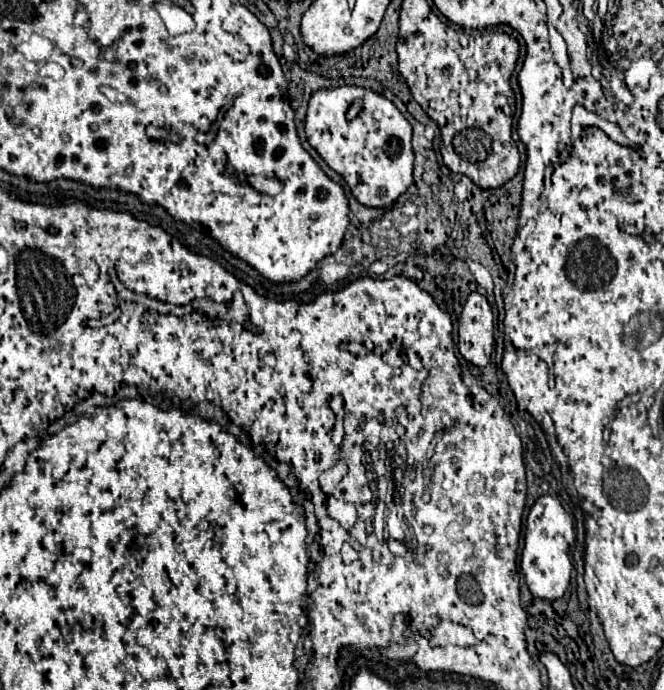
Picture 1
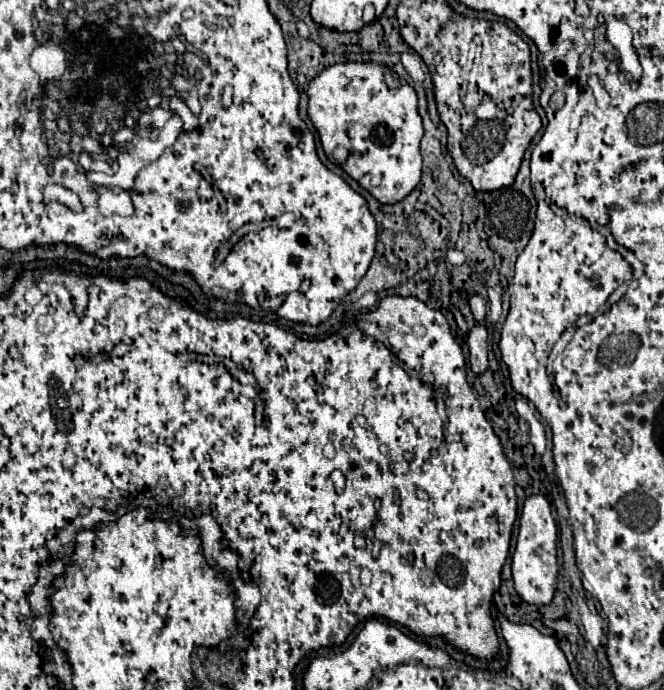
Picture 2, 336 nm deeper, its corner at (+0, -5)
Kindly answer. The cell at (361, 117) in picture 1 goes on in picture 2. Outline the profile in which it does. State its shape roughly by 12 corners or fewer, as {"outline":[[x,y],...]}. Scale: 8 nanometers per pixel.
{"outline":[[380,63],[308,89],[324,153],[382,205],[420,183],[414,89]]}

